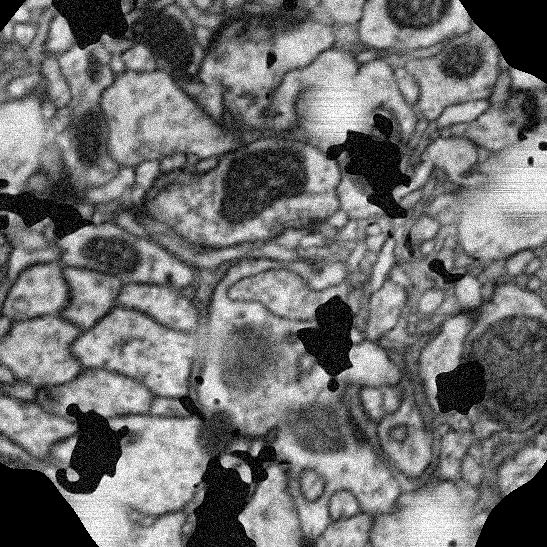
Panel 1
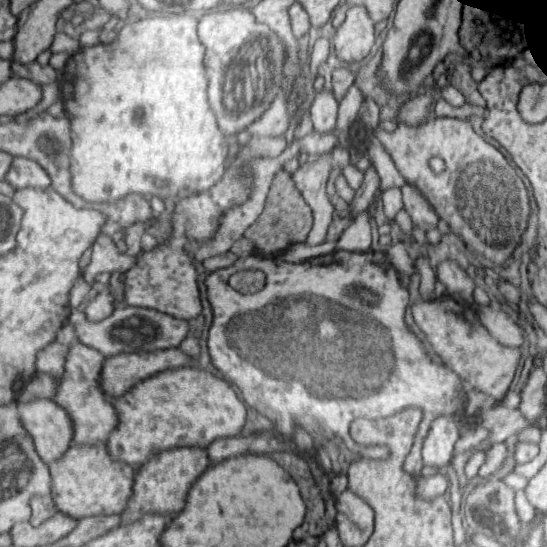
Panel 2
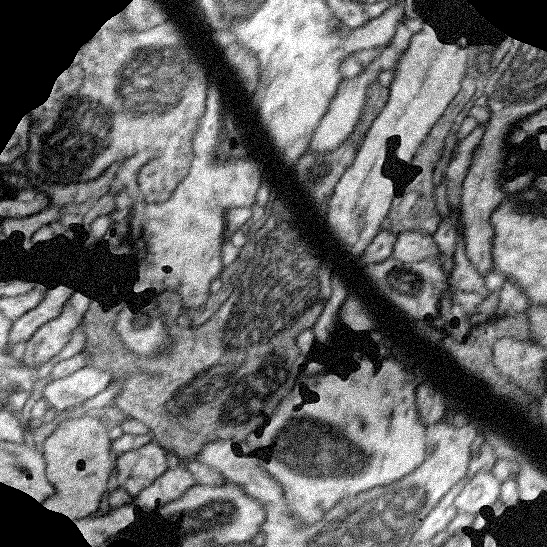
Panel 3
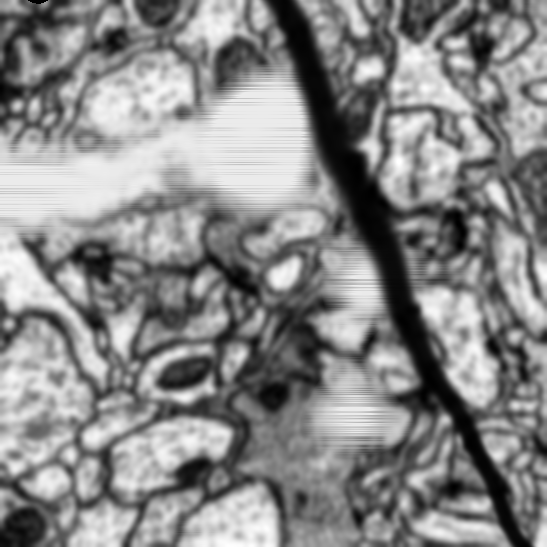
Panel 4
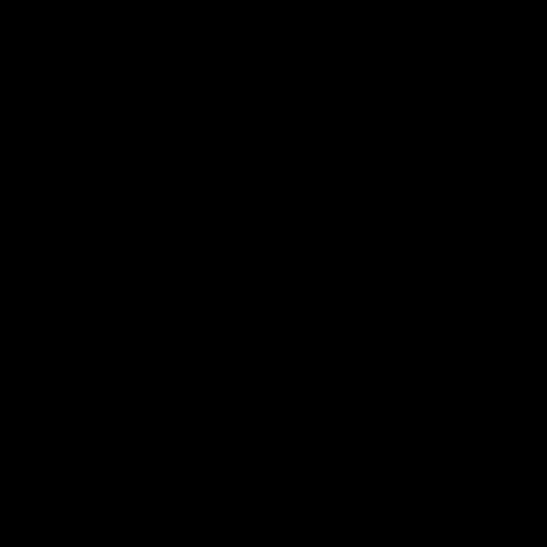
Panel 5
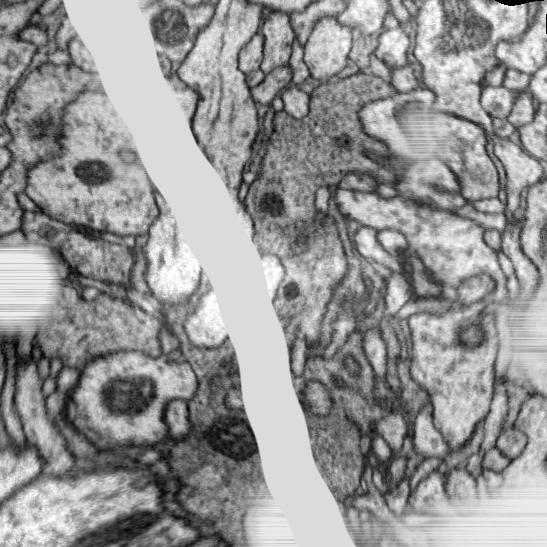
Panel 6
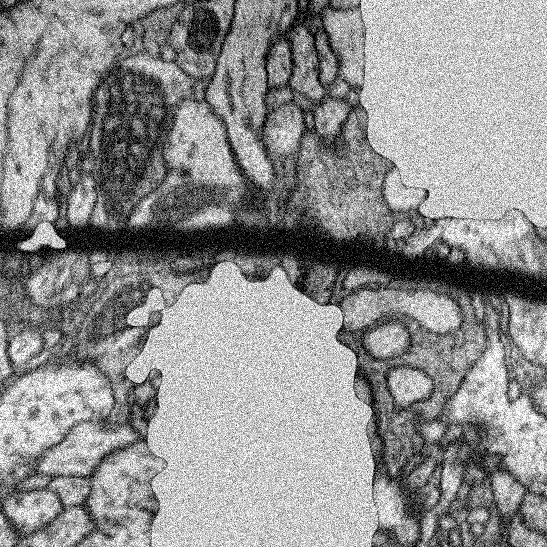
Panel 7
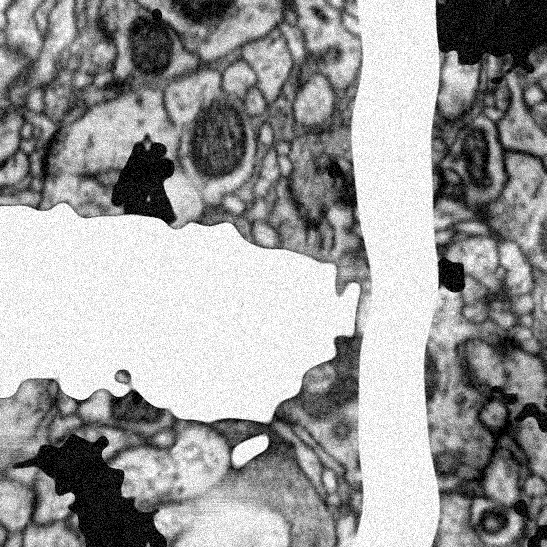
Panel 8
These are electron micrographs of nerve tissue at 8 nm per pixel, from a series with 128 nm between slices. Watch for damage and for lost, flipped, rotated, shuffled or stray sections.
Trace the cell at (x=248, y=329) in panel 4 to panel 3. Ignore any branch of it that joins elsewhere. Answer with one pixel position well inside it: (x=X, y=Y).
(x=413, y=288)

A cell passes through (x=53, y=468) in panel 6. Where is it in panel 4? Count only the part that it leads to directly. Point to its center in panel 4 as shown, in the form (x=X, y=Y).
(x=19, y=281)

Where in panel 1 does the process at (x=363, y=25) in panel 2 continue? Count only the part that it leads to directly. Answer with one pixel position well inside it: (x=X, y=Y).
(x=445, y=159)

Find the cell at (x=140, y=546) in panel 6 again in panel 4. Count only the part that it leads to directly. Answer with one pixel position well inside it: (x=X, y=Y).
(x=219, y=480)

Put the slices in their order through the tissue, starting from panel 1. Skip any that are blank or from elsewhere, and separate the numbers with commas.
1, 2, 8, 4, 6, 7, 3

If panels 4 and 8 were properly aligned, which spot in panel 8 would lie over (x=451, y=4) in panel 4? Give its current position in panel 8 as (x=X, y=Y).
(x=545, y=56)

